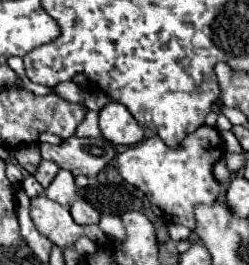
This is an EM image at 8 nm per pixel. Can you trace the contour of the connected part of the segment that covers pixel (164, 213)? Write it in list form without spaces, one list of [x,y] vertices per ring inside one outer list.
[[[199,127],[187,135],[179,147],[167,147],[163,139],[151,137],[137,145],[127,147],[117,157],[117,169],[121,177],[145,193],[151,203],[151,211],[165,223],[181,223],[189,229],[195,227],[193,207],[199,203],[213,203],[219,197],[219,183],[213,177],[213,163],[221,159],[223,141],[213,127]]]

